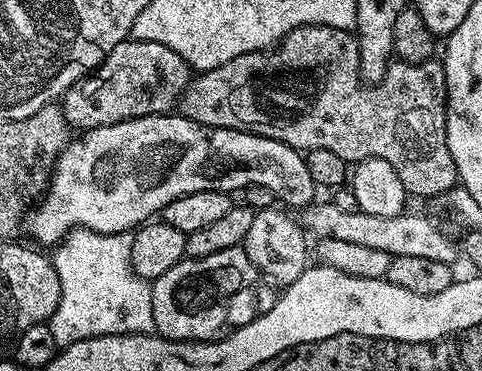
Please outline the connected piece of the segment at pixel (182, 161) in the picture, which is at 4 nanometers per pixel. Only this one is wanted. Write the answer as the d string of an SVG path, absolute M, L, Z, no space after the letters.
M177 112L153 114L88 130L71 140L58 155L46 193L27 213L24 230L42 248L61 243L71 230L79 228L97 234L124 234L137 230L139 226L161 215L164 207L172 204L172 200L188 192L215 190L230 194L249 186L268 188L268 192L272 192L275 199L286 208L305 208L316 198L316 187L308 172L305 157L288 144L239 130L201 126Z

